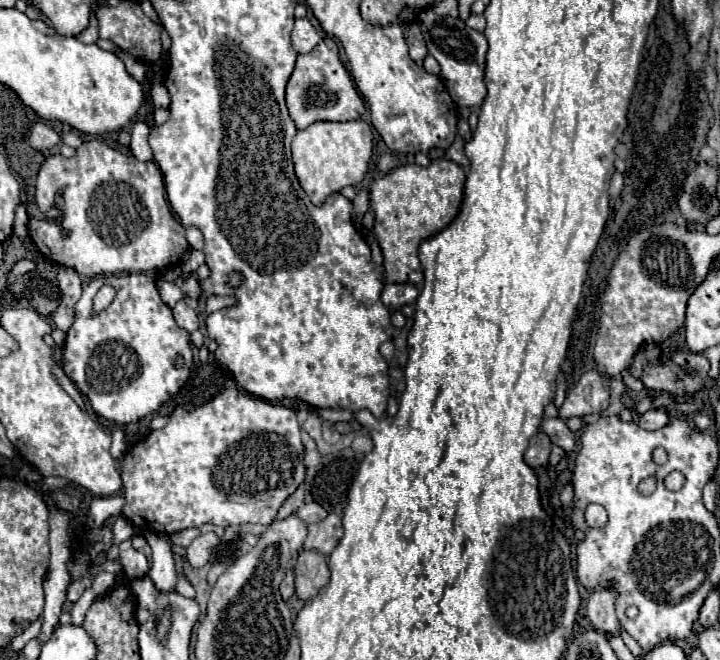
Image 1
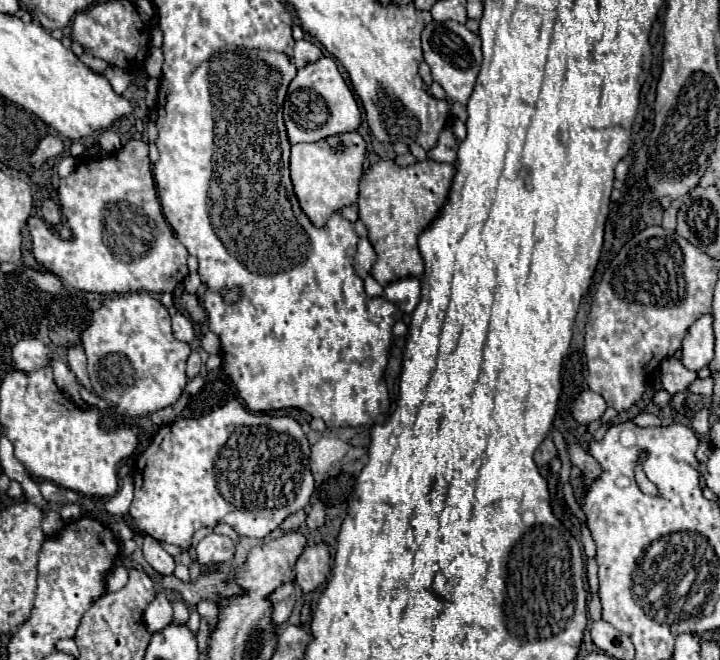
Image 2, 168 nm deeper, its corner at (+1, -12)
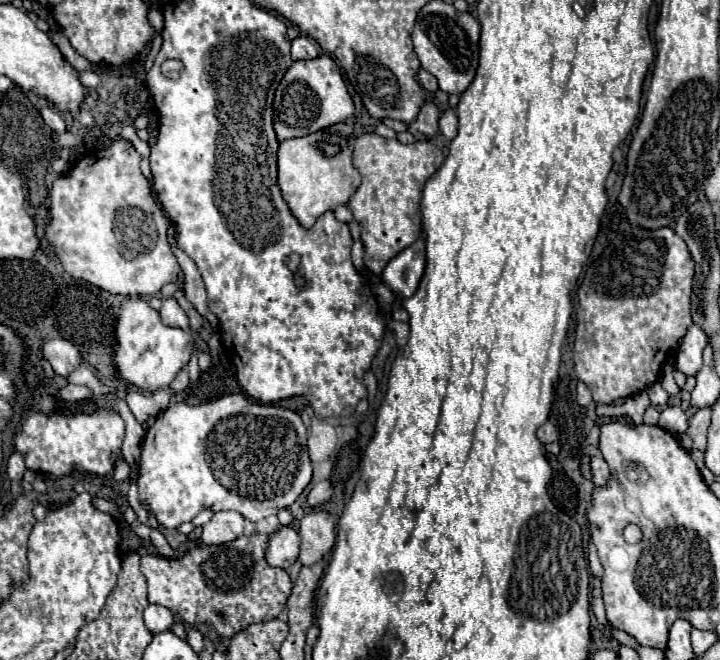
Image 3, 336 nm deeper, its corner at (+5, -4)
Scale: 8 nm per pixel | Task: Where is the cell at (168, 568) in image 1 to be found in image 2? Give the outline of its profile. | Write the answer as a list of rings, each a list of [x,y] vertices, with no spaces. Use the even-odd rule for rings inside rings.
[[[164,590],[154,594],[154,600],[148,604],[144,612],[144,624],[150,632],[158,632],[172,622],[172,604]]]

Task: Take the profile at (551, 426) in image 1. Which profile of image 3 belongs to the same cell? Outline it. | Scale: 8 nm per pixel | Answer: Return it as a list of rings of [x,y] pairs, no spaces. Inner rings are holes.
[[[598,456],[592,458],[592,474],[594,474],[592,480],[596,486],[606,486],[610,482],[610,468],[604,458],[598,458]]]

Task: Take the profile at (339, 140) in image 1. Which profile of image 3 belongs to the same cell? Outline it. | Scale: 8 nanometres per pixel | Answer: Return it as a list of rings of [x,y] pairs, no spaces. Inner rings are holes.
[[[346,122],[332,124],[304,138],[290,138],[278,146],[278,186],[292,216],[310,228],[316,218],[328,210],[346,204],[358,190],[360,174],[352,164],[354,132]]]

